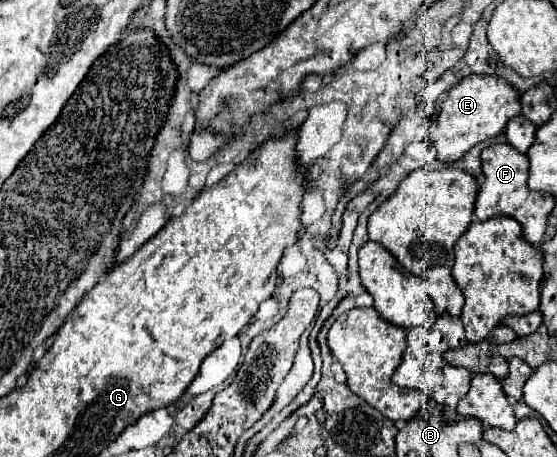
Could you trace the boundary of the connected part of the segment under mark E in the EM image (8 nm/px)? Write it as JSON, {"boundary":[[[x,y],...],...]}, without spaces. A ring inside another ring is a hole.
{"boundary":[[[465,76],[447,92],[443,92],[435,100],[437,110],[433,112],[433,126],[429,130],[431,144],[437,150],[439,162],[457,162],[463,154],[467,154],[479,142],[495,138],[505,130],[505,124],[521,114],[519,92],[503,78],[491,76]]]}

